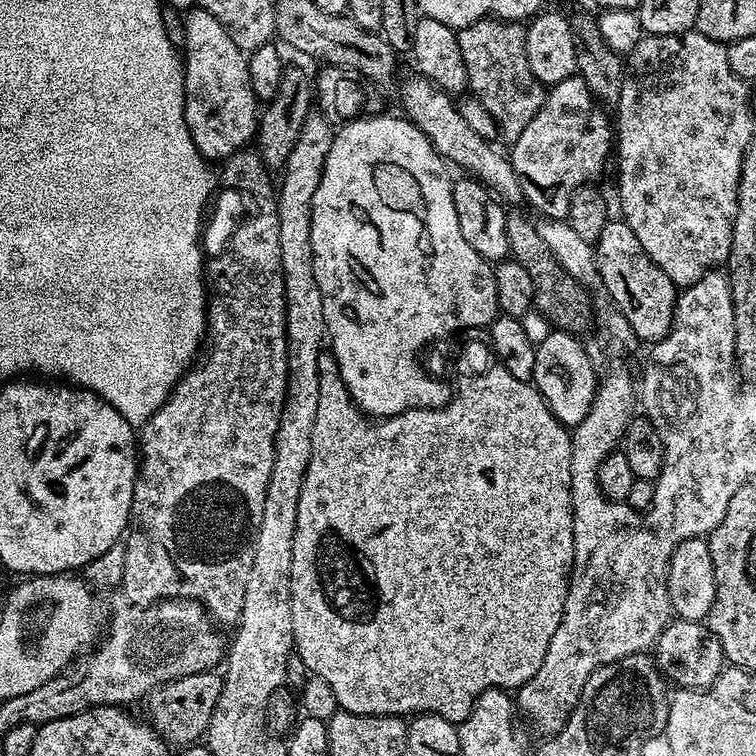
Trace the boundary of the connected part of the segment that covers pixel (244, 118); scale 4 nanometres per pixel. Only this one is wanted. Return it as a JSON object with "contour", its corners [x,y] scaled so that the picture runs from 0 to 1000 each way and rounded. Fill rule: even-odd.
{"contour":[[[255,8],[242,17],[242,24],[246,167],[271,212],[295,214],[311,201],[327,197],[341,175],[341,134],[331,114],[328,77],[319,63],[310,61],[304,45],[299,45],[299,34],[283,19]]]}

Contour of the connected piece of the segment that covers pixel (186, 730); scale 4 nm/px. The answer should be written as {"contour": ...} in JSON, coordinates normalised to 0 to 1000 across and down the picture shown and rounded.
{"contour":[[[276,886],[242,894],[228,899],[224,905],[214,905],[196,917],[194,956],[218,981],[228,987],[249,987],[271,972],[278,960],[278,950],[283,944],[283,934],[288,934],[288,923],[294,923],[296,896],[290,888]]]}

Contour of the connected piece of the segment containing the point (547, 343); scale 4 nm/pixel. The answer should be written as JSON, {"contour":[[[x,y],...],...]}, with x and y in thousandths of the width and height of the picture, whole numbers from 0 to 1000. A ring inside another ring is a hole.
{"contour":[[[730,437],[716,455],[709,456],[704,503],[716,526],[725,533],[733,553],[738,553],[743,562],[761,563],[780,542],[783,528],[788,524],[791,495],[780,481],[771,454],[758,440]]]}

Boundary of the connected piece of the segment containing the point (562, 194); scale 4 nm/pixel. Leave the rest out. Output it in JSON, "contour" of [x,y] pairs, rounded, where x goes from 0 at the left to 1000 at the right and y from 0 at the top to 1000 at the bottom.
{"contour":[[[766,98],[755,101],[724,118],[718,140],[706,151],[706,156],[701,156],[690,177],[685,177],[676,192],[675,210],[688,237],[693,265],[701,274],[710,275],[716,287],[746,291],[759,251],[782,245],[787,233],[798,230],[804,217],[804,205],[812,201],[812,164],[804,160],[798,146],[771,103]]]}

